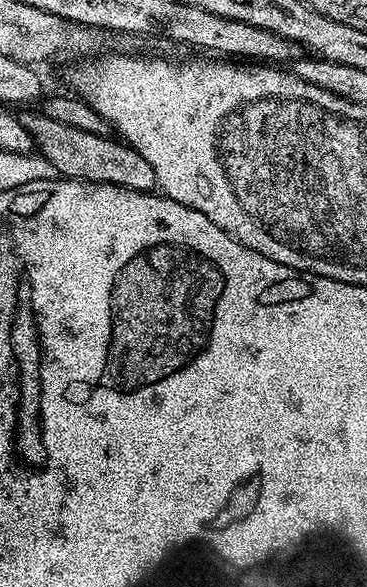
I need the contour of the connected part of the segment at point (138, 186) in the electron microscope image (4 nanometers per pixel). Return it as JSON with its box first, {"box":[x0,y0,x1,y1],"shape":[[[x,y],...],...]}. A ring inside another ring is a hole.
{"box":[18,111,156,193],"shape":[[[29,111],[18,114],[19,122],[30,131],[31,137],[35,140],[35,149],[46,161],[53,163],[56,174],[60,178],[72,181],[92,181],[93,183],[105,183],[106,185],[120,185],[138,193],[146,193],[156,188],[153,167],[149,167],[149,163],[145,163],[145,159],[141,159],[141,155],[137,155],[137,151],[122,140],[111,135],[102,137],[101,135],[89,135],[89,131],[77,131],[77,127],[57,123],[57,119],[49,119],[42,111],[25,112]]]}

